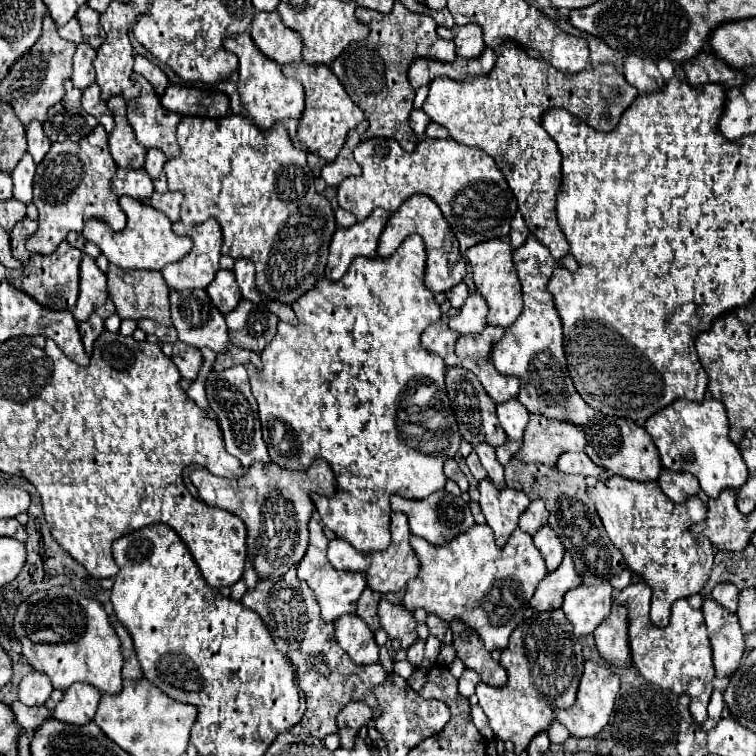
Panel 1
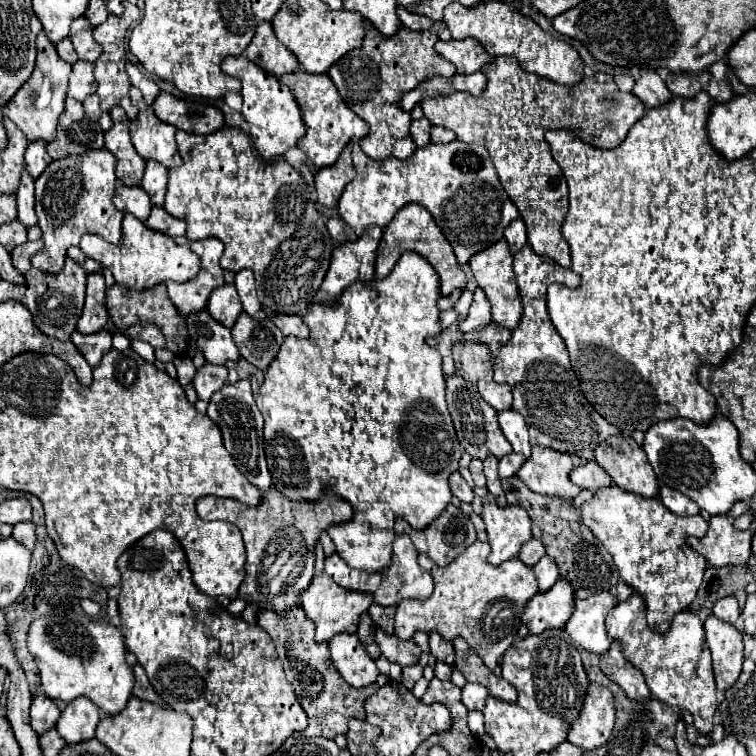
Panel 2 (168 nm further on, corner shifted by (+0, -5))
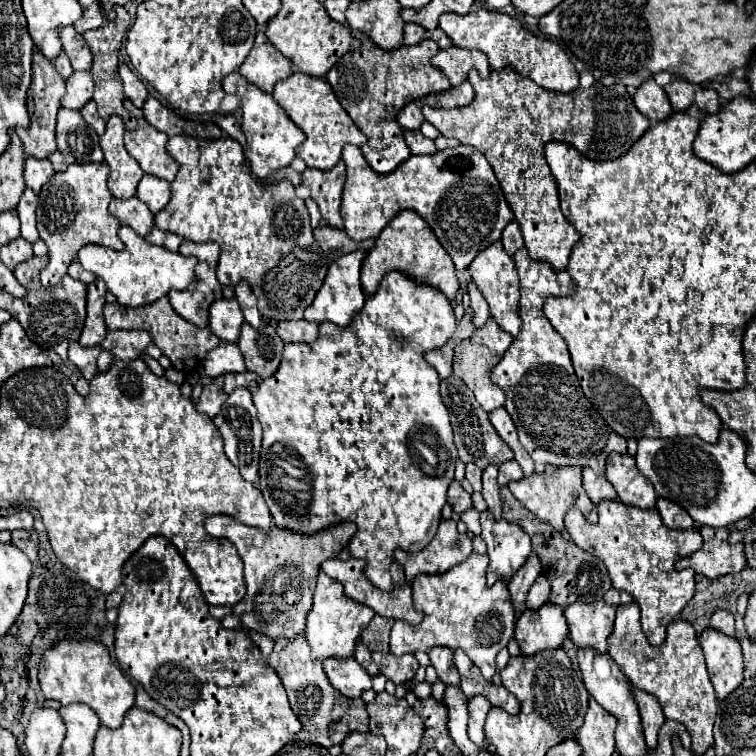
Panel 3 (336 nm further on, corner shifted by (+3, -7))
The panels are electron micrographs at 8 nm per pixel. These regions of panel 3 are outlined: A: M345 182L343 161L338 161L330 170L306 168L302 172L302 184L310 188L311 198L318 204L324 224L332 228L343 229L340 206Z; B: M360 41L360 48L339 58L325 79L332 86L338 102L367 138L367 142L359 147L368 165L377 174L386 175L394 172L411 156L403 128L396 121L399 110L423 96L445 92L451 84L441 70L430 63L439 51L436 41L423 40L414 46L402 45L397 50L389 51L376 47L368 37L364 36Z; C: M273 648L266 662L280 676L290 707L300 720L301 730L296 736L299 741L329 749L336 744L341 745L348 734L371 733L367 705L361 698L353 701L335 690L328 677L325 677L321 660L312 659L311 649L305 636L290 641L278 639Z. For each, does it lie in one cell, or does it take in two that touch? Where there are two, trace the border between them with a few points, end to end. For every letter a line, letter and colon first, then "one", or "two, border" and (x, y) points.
A: one
B: one
C: one

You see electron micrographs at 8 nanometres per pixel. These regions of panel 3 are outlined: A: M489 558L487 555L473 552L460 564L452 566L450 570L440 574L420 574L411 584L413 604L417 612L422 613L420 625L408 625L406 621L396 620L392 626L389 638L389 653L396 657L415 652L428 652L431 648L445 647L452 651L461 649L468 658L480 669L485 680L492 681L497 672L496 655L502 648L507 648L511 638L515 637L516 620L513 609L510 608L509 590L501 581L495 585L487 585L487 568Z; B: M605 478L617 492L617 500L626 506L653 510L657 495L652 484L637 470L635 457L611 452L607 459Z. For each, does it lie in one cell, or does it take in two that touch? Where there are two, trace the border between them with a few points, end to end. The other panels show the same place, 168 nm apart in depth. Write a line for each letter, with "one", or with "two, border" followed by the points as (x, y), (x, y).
A: one
B: one

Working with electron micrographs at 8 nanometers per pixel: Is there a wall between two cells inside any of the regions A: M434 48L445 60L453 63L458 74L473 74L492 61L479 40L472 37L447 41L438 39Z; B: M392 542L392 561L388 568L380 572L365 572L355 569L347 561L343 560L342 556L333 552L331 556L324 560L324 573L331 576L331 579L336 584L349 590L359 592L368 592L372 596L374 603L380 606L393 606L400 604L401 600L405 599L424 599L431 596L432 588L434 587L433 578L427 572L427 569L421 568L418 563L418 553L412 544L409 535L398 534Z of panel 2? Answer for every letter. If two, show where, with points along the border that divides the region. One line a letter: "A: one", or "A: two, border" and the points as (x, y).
A: one
B: one

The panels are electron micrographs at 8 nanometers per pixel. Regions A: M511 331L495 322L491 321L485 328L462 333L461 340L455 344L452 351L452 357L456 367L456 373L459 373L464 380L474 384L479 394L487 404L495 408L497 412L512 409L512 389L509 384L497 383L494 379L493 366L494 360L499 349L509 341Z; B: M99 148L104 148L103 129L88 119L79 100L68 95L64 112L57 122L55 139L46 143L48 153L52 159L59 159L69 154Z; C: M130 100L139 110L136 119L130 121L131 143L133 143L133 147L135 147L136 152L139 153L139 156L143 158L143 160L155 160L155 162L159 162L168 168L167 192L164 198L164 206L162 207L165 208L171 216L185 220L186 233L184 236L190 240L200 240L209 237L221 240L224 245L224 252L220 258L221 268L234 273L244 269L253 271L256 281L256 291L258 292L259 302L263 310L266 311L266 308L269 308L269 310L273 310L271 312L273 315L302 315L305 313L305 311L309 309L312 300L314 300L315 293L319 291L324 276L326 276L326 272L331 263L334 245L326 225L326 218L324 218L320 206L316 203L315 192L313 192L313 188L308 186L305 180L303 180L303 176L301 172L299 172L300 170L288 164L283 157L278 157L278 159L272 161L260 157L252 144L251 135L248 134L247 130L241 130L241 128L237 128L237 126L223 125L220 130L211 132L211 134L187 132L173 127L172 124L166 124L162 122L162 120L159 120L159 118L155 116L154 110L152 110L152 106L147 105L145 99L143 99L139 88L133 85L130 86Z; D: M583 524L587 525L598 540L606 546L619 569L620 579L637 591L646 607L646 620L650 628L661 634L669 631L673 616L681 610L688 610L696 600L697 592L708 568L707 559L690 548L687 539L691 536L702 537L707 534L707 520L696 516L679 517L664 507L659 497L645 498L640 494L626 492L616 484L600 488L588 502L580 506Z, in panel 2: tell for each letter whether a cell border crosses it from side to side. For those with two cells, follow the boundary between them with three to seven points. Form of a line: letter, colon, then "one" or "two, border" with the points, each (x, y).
A: one
B: one
C: two, border (178, 129), (175, 132), (175, 145), (181, 158), (181, 163), (168, 169)
D: one

